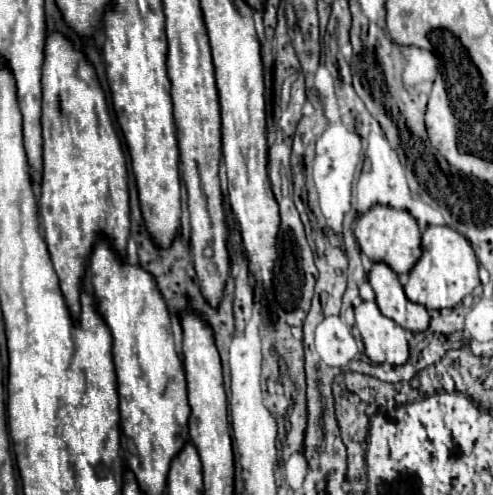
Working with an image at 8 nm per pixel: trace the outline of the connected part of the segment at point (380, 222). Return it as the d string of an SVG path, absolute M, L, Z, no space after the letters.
M373 206L355 224L355 238L361 252L371 262L383 262L397 274L409 274L415 262L421 258L421 232L415 218L405 210L395 210L391 206Z

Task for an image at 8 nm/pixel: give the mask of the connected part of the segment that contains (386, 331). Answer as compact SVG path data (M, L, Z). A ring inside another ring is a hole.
M361 302L361 306L355 308L355 320L365 344L365 354L371 362L387 362L391 366L407 362L409 348L405 330L391 318L383 316L375 302Z

